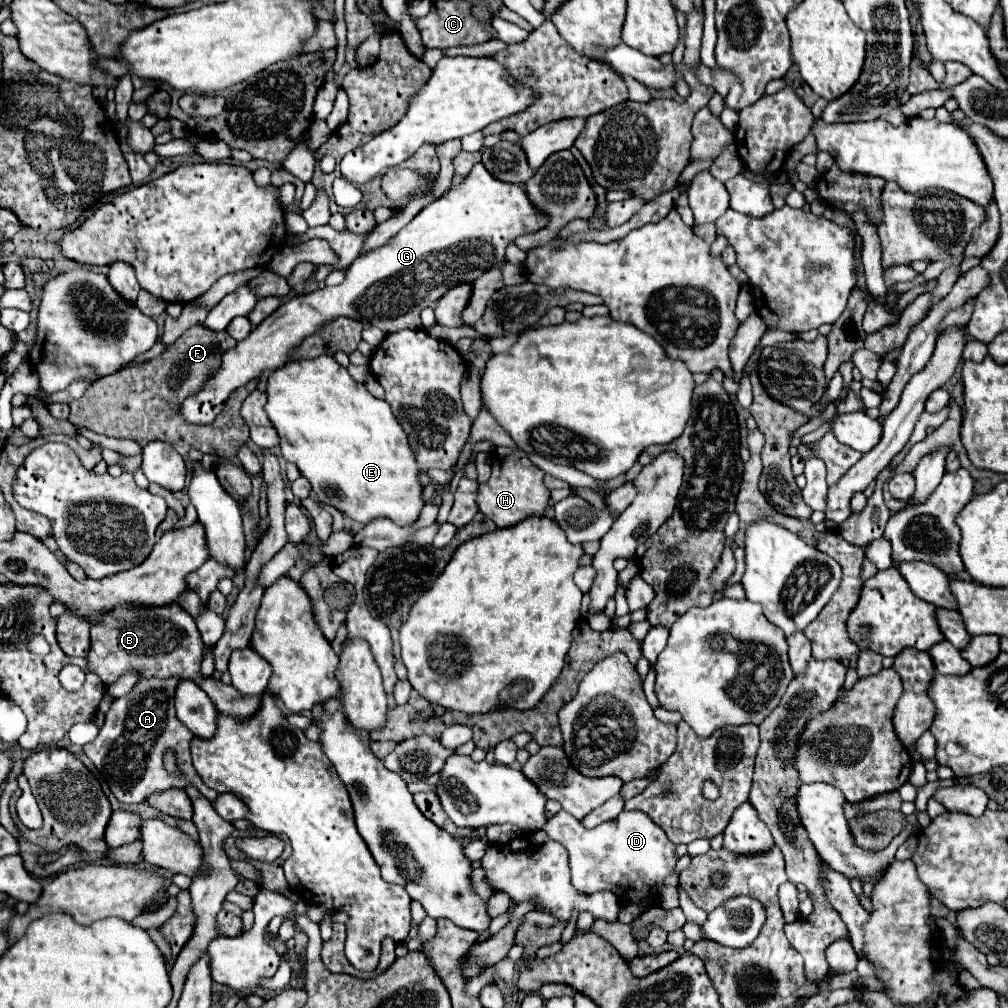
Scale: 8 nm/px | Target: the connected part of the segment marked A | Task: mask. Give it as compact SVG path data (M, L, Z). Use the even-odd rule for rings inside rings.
M143 678L127 696L111 702L105 714L105 726L99 730L97 738L83 746L83 752L91 758L95 768L107 780L115 798L123 804L141 804L151 794L165 792L171 788L195 786L207 800L215 802L215 792L207 788L191 764L189 744L193 740L191 732L175 714L175 688L179 678ZM171 750L179 768L179 776L165 770L163 756Z

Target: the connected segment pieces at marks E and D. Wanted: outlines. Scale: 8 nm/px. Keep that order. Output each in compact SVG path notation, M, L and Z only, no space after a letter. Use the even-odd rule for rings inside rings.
M333 356L289 362L275 370L267 380L267 396L265 412L279 432L283 458L301 470L323 504L337 508L341 514L361 524L369 524L375 518L389 518L397 526L411 526L419 520L421 508L425 506L425 486L419 482L419 466L407 434L391 412L391 406L371 396Z
M561 810L545 822L543 832L567 848L571 884L585 894L611 890L613 886L621 902L653 904L665 876L669 876L677 864L675 844L671 844L665 832L639 810L621 810L615 820L605 822L593 830L583 828L579 820Z

